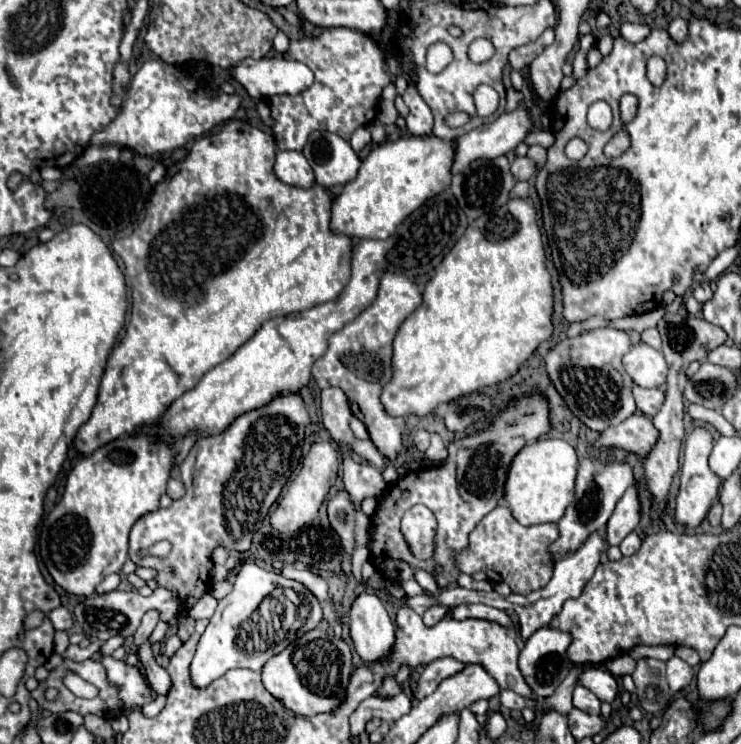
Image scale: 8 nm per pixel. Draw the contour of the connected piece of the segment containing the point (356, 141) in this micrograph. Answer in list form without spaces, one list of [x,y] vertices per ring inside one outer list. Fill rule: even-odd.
[[[363,126],[363,128],[359,128],[359,130],[355,130],[355,134],[351,136],[351,146],[353,146],[353,150],[355,152],[361,152],[365,146],[369,146],[371,144],[371,134],[369,134],[369,130]]]

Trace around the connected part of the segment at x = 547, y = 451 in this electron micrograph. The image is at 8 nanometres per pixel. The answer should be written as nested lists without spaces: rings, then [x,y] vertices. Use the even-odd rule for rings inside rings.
[[[539,438],[527,444],[511,464],[507,474],[507,494],[505,500],[511,512],[523,526],[559,522],[573,502],[575,496],[575,476],[577,476],[577,452],[571,444],[557,438]]]

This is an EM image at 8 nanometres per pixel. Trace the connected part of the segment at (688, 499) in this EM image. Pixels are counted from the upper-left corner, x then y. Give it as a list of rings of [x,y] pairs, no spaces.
[[[695,428],[685,442],[683,466],[681,466],[681,486],[679,486],[679,494],[675,500],[675,520],[685,528],[697,528],[705,520],[713,500],[719,494],[721,480],[715,478],[715,474],[711,474],[709,464],[707,464],[711,446],[713,446],[713,438],[705,428]]]

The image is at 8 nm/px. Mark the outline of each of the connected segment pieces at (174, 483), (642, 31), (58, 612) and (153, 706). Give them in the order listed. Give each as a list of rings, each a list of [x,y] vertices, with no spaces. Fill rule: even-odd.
[[[171,478],[171,480],[167,482],[167,494],[169,494],[173,500],[183,498],[183,496],[185,496],[185,486],[183,486],[183,482],[181,482],[179,478]]]
[[[625,22],[619,28],[619,36],[625,38],[627,42],[641,42],[651,34],[651,28],[647,24],[633,24],[633,22]]]
[[[63,606],[55,608],[55,610],[49,614],[49,618],[51,618],[55,630],[69,630],[69,628],[73,626],[73,616],[71,616],[71,612],[69,612],[67,608],[63,608]]]
[[[155,696],[149,704],[145,704],[145,706],[141,708],[141,712],[143,712],[145,716],[157,716],[157,714],[163,710],[163,706],[165,706],[165,696]]]

